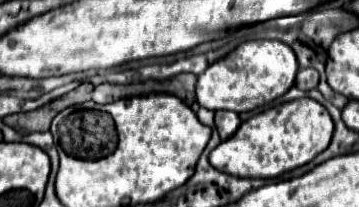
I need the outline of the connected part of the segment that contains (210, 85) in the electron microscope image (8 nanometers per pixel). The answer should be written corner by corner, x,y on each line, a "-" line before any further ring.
250,40
236,46
224,58
208,66
196,82
196,100
208,110
232,110
250,112
264,106
294,86
298,72
298,60
292,48
276,40

